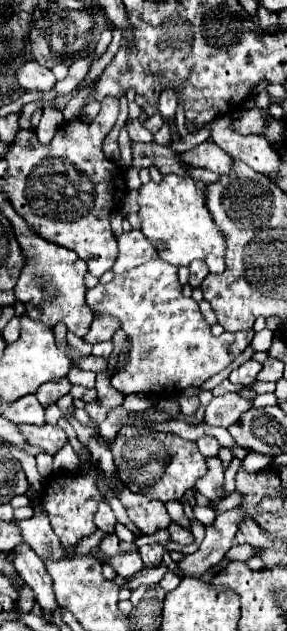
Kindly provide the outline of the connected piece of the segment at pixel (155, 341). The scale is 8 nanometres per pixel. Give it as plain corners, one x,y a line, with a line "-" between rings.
156,257
120,277
114,277
106,285
98,283
86,293
86,303
90,303
92,313
110,313
118,317
122,321
122,331
130,337
132,351
128,361
124,369
116,371
110,379
112,387
122,395
142,391
146,395
162,397
182,393
190,385
200,387
204,381
224,371
254,337
254,329
214,337
198,303
182,295
176,271
174,265

